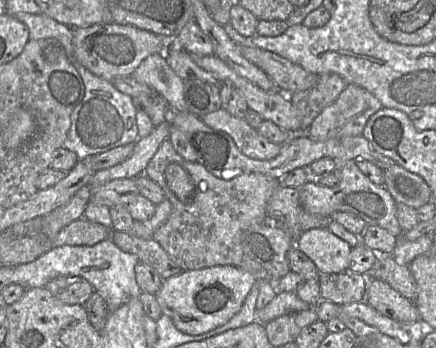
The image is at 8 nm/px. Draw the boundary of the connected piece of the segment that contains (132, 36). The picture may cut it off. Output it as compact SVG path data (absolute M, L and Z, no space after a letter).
M95 24L86 28L74 28L73 50L77 61L94 75L111 82L117 77L131 76L140 63L152 54L165 54L175 37L156 34L133 25Z

